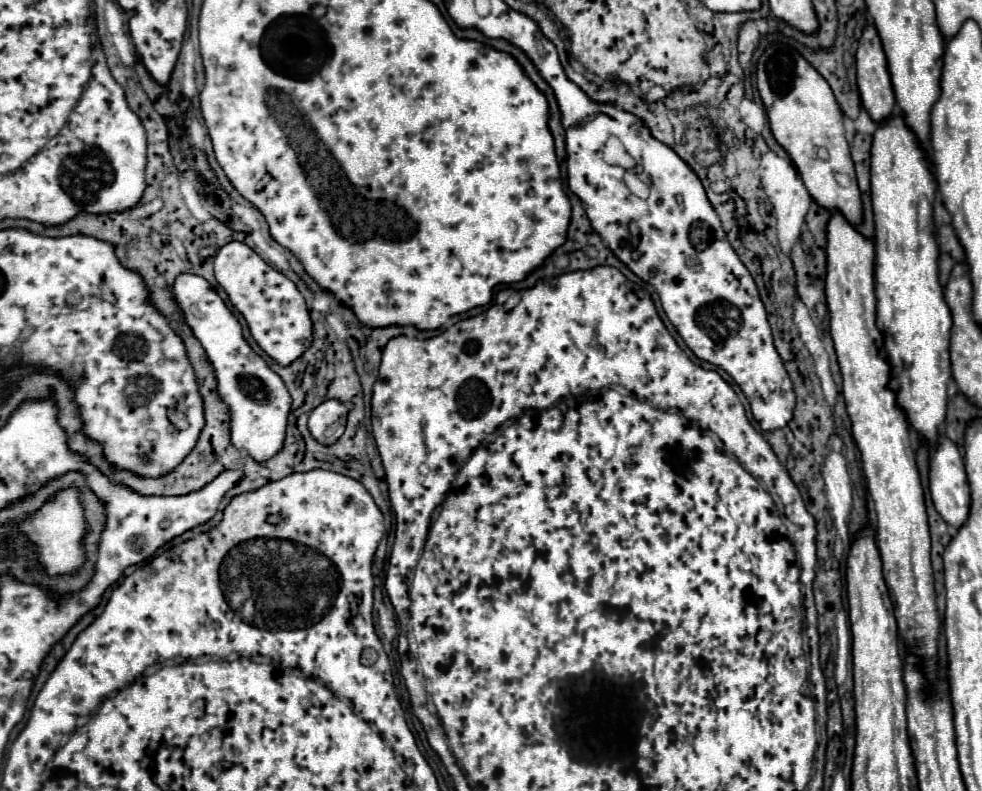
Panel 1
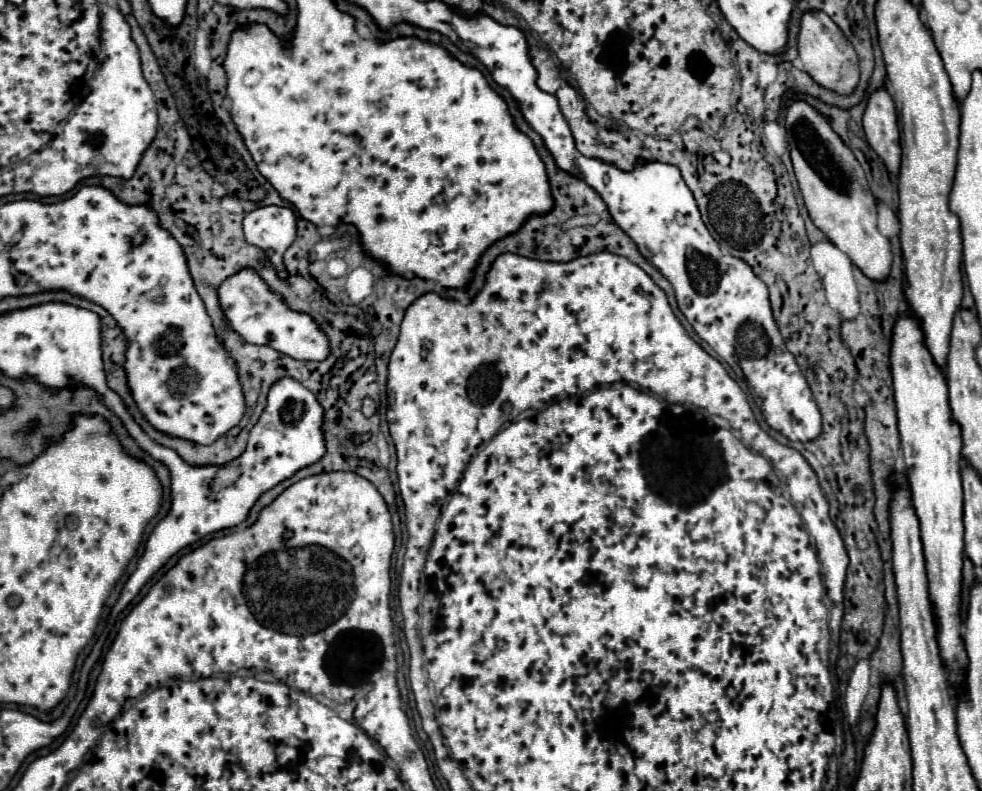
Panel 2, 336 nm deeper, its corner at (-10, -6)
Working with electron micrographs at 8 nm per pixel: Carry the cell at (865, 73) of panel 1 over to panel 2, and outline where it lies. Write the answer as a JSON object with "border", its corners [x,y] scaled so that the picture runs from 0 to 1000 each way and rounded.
{"border":[[[895,111],[887,119],[879,147],[879,162],[885,185],[901,205],[905,220],[913,223],[918,207],[913,139],[901,111]]]}

